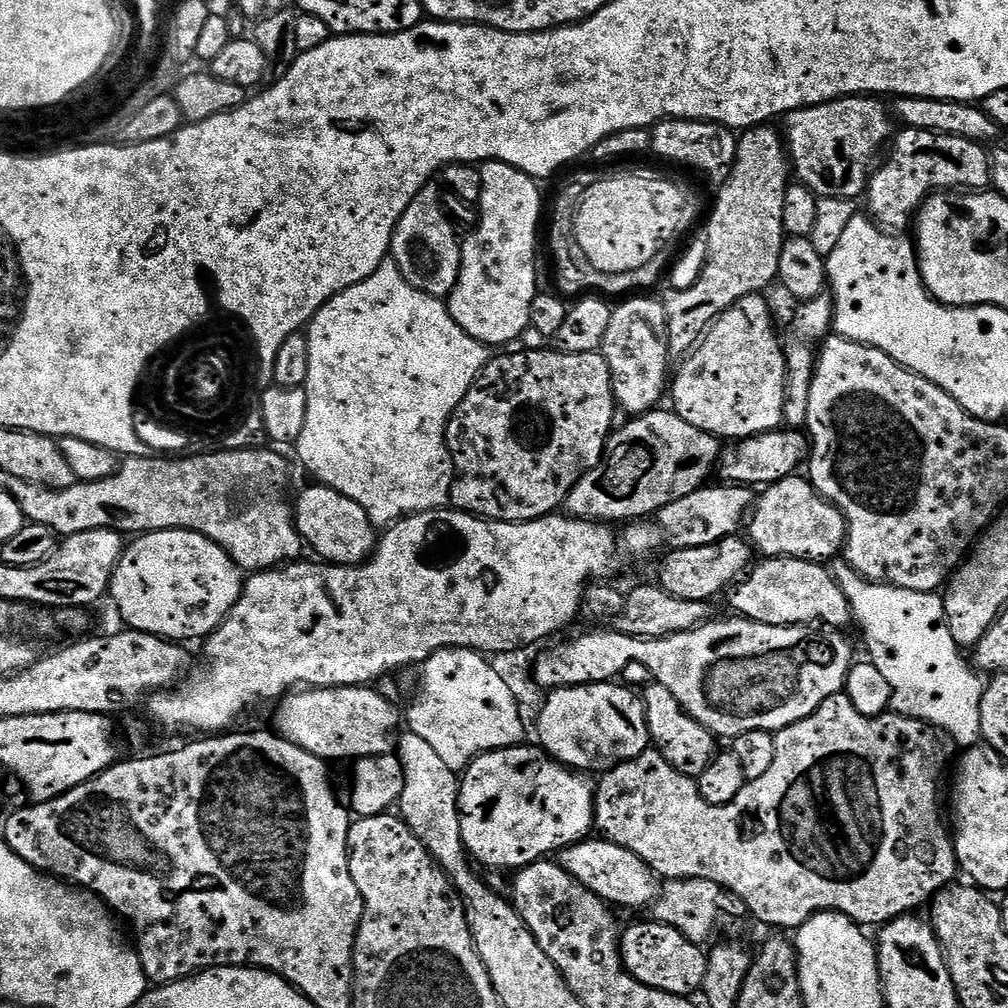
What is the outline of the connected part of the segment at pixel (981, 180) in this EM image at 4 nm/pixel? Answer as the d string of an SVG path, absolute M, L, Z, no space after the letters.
M904 128L895 133L887 152L884 165L871 173L866 189L867 211L885 230L904 230L907 224L909 227L925 200L937 192L984 190L992 182L992 157L978 140Z

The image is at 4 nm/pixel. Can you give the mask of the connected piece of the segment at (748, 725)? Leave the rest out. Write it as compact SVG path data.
M715 618L709 619L707 622L700 625L699 628L692 628L688 632L679 632L678 634L674 634L673 636L663 636L662 638L658 638L657 640L640 640L637 636L626 636L621 632L617 632L615 630L609 630L609 632L588 632L585 636L580 636L577 640L572 640L569 644L560 644L557 648L548 648L545 647L543 651L541 651L540 656L537 658L534 663L534 679L543 687L545 690L551 690L554 688L573 688L574 686L578 686L579 684L606 684L617 679L616 676L619 672L624 672L627 670L631 664L641 664L642 667L645 668L646 671L652 672L651 679L655 681L657 684L661 684L662 686L666 686L666 690L670 690L670 694L674 694L674 698L678 701L678 703L684 707L684 712L686 714L690 714L690 718L694 718L698 722L702 722L702 726L706 726L706 730L710 730L713 736L717 738L723 738L723 736L728 736L727 738L735 738L741 736L742 734L746 734L750 730L762 730L763 732L777 733L782 731L786 726L790 726L794 722L798 722L802 718L806 718L810 714L814 714L818 711L818 709L822 706L822 702L826 702L826 698L830 698L831 696L839 696L841 693L845 691L847 682L848 682L848 672L852 668L854 663L854 657L852 657L852 644L850 641L844 637L845 633L840 630L828 630L825 631L825 636L822 633L816 632L820 630L813 630L808 626L789 626L783 624L782 626L770 626L769 624L759 624L758 622L754 622L753 620L746 620L743 618L731 618L732 620L715 620Z

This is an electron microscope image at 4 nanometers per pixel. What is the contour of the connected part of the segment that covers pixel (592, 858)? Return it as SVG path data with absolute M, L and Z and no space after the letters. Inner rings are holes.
M585 838L571 844L569 848L561 848L558 862L574 877L586 890L590 890L609 906L620 908L644 908L655 904L662 887L651 866L642 862L634 850L626 850L626 846L618 846L614 842L603 838Z

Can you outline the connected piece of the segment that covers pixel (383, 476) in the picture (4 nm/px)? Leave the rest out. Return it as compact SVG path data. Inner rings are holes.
M385 258L383 262L362 282L342 290L334 298L330 298L316 311L316 317L307 325L306 335L310 346L310 374L306 374L303 390L306 394L306 426L302 426L302 434L296 440L294 451L300 460L317 476L321 485L333 488L346 498L358 502L366 510L366 514L377 526L391 526L405 516L415 512L435 512L445 507L452 495L454 469L452 467L452 451L448 449L448 423L454 410L466 398L470 386L478 378L478 374L490 359L489 345L478 342L454 322L447 303L435 296L427 296L419 292L400 272L395 260Z

